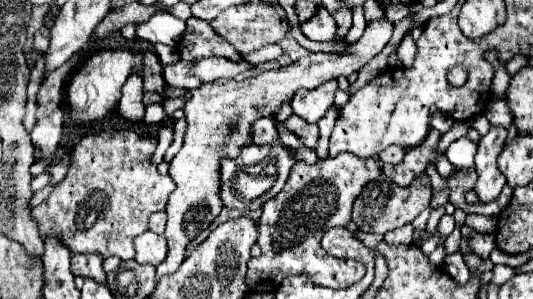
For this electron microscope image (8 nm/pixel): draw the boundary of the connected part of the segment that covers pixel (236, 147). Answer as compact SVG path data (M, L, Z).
M376 20L366 26L362 38L348 46L344 54L306 54L290 66L262 72L254 78L236 82L236 80L214 80L204 82L200 88L192 90L192 98L184 106L184 118L188 122L184 146L170 162L170 178L176 182L176 190L170 194L166 214L166 238L168 238L168 256L156 268L156 278L172 274L184 260L186 246L202 230L206 230L214 218L224 208L220 200L220 164L224 158L236 158L244 146L252 144L252 124L264 116L274 116L282 104L290 102L292 96L304 88L312 90L320 84L358 72L368 60L372 60L390 40L392 22Z

